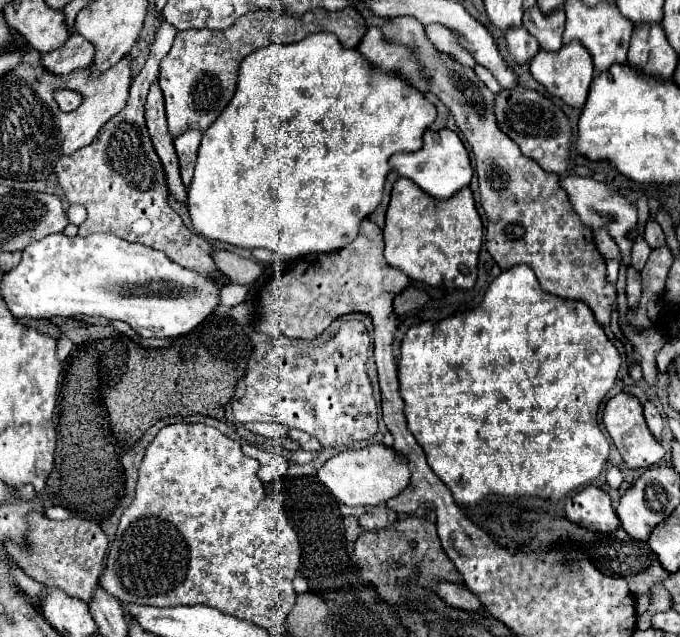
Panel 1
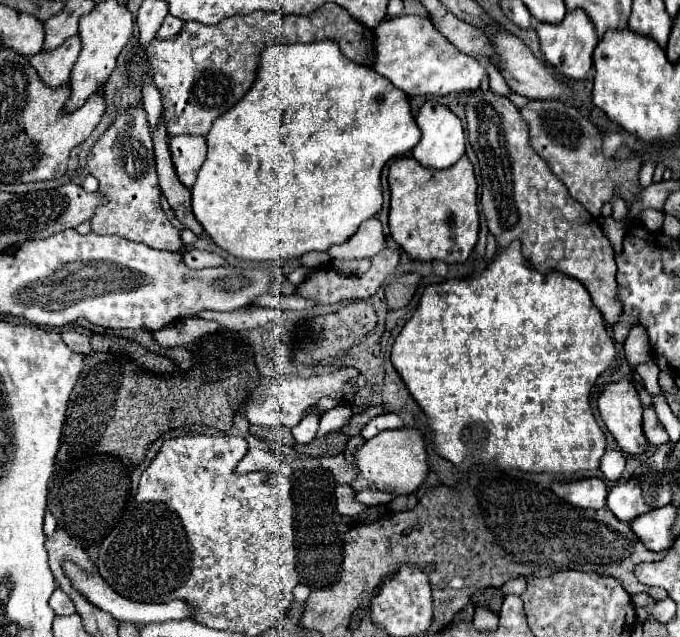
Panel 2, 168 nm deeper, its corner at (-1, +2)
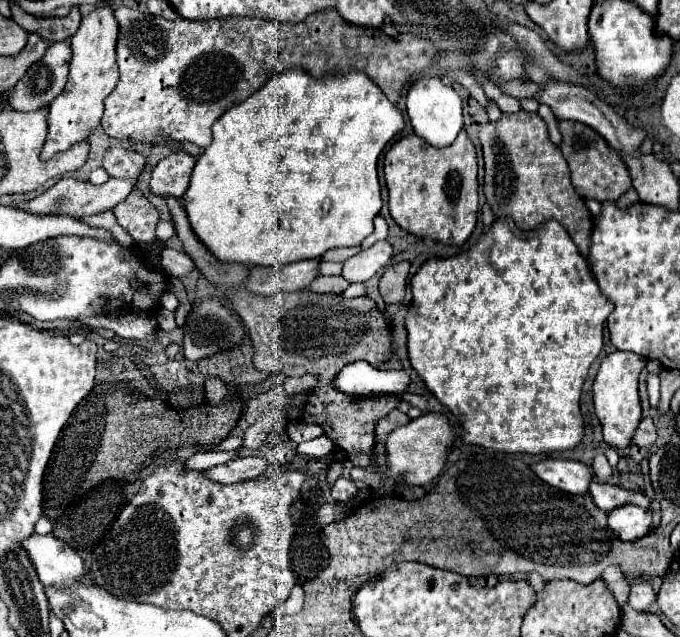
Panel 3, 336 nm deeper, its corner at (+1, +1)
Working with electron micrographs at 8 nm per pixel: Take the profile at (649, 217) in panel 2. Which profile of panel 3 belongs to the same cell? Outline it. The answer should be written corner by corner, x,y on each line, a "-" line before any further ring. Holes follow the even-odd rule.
564,121
560,123
562,133
562,153
568,161
570,173
572,173
572,185
582,197
592,197
598,201
606,199
618,199
632,187
632,179
628,173
628,167
622,163
620,155
608,147
608,143
588,125
576,123
576,121

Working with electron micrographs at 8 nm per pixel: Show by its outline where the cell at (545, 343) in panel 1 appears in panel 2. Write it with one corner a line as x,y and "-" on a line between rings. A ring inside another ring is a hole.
512,242
504,252
498,252
490,266
474,280
446,280
442,284
426,286
420,306
408,324
402,328
400,336
392,346
392,364
400,378
404,380
410,396
422,408
428,420
428,428
432,432
432,446
434,452
460,470
468,470
470,466
480,464
494,464
502,470
520,470
520,472
534,472
534,474
550,474
554,478
578,478
584,472
596,470
600,466
600,458
606,450
606,436
596,424
592,416
588,398
592,392
592,384
598,376
608,370
616,360
616,348
612,338
608,336
606,324
600,316
600,310
594,308
588,290
570,276
562,276
552,272
552,276
544,276
536,272
530,262
520,252
520,242

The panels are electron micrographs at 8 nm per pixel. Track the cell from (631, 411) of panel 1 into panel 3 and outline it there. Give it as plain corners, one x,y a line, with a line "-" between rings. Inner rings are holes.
614,351
610,353
594,379
594,411
602,425
602,437
610,447
628,447
632,435
642,419
640,399
638,399
638,375
644,369
644,357
630,351

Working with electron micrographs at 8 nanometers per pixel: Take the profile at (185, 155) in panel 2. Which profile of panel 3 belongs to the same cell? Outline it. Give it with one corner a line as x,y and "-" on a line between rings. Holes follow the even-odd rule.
184,151
170,153
152,171
150,191
158,197
182,197
188,189
196,159

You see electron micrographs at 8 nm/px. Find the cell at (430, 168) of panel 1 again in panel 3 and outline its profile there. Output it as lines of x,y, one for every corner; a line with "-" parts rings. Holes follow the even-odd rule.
440,77
416,79
408,89
406,107
408,107
408,117
412,121
414,133
434,147
450,145
462,129
462,99
454,91
454,87
442,83

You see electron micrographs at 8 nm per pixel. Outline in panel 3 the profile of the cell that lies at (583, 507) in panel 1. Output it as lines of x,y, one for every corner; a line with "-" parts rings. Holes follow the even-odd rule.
544,459
538,463
532,463
532,469
542,481
566,493
586,493
592,481
590,469
580,461

